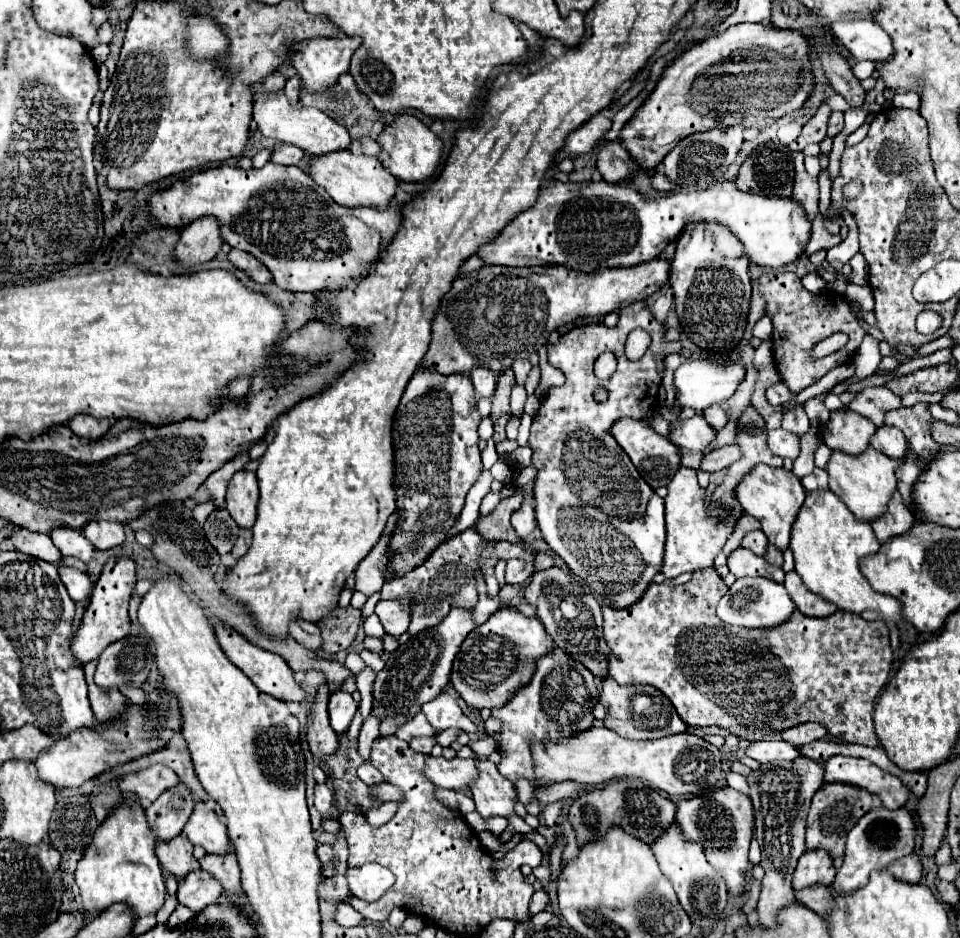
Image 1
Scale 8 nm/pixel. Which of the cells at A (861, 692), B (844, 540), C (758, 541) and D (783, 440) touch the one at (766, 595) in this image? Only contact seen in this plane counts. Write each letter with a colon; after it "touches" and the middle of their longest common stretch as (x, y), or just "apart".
A: touches (743, 626)
B: apart
C: apart
D: apart

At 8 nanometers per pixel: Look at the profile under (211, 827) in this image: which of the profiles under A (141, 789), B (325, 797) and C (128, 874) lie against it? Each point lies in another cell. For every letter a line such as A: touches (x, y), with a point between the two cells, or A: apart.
A: apart
B: apart
C: apart

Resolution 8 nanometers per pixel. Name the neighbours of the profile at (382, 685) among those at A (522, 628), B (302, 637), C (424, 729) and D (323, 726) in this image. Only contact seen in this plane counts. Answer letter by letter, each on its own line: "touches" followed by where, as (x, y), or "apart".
A: touches (457, 652)
B: apart
C: touches (407, 722)
D: apart

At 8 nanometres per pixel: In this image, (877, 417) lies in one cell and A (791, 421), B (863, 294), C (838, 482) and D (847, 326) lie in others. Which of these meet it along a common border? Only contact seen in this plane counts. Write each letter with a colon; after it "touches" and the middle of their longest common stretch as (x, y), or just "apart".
A: apart
B: apart
C: apart
D: apart

